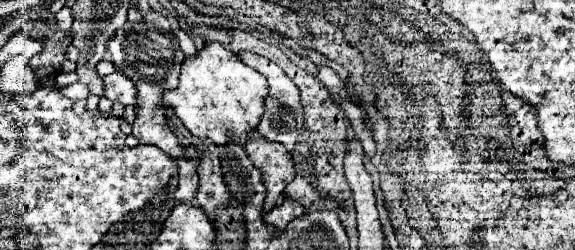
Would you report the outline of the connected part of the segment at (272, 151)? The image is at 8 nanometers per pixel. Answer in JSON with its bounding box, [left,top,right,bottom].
[244,136,294,212]

